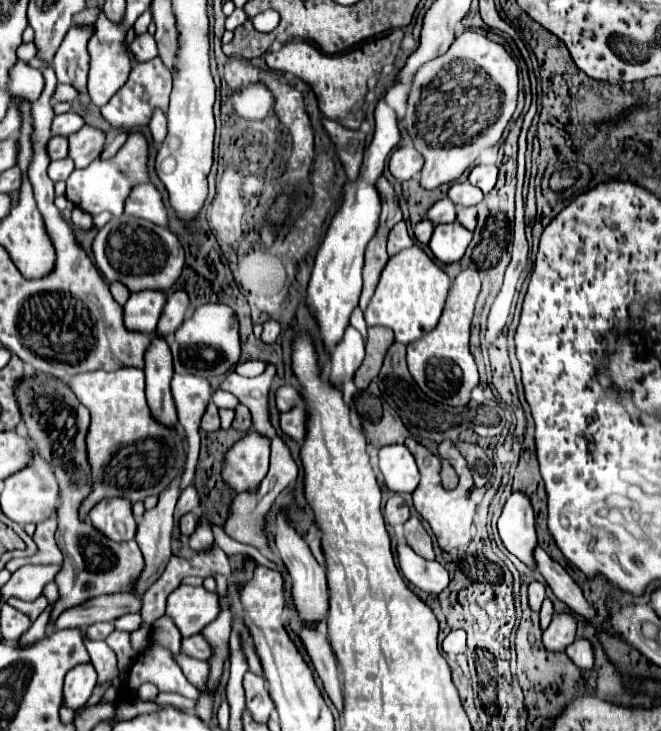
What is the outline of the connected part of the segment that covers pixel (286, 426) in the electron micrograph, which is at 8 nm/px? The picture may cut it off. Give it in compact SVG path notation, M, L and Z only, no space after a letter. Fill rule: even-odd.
M295 406L287 412L281 412L279 414L279 426L281 426L283 434L287 434L291 440L301 444L305 438L305 408Z

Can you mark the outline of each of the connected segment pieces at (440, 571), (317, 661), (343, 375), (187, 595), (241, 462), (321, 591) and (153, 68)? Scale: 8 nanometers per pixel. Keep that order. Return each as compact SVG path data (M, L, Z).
M401 538L397 544L399 550L399 564L401 564L401 572L403 576L417 586L419 590L427 592L427 594L439 594L447 588L447 584L451 582L447 570L439 564L439 562L429 562L425 558L419 558L409 546L407 542Z
M303 626L301 638L307 646L307 652L311 656L311 662L323 682L323 688L327 692L327 696L331 698L333 706L337 708L337 712L343 712L343 684L339 678L339 670L337 670L337 660L333 656L333 650L327 642L327 638L323 638L323 634L315 634L311 630L307 630Z
M349 324L343 338L331 352L331 382L343 386L343 382L355 376L355 370L361 366L365 356L363 336Z
M181 584L179 588L175 588L169 598L167 598L167 614L173 618L173 622L177 624L181 636L191 636L191 634L199 634L203 630L203 626L207 626L213 618L217 618L219 614L219 602L217 602L217 594L215 592L207 592L203 586L195 588L195 586L187 586Z
M257 432L241 438L225 456L223 482L235 492L255 490L269 468L269 440Z
M283 514L277 516L277 552L279 552L283 564L289 570L289 576L291 576L291 594L293 594L293 602L295 602L295 608L297 608L299 616L305 620L307 628L319 630L319 632L327 634L329 592L327 592L325 566L321 566L321 564L315 562L315 558L311 556L311 550L309 550L307 542L303 540L303 536L295 528L291 528L291 524L287 522L287 518Z
M153 58L153 60L149 60L149 62L132 66L125 86L101 108L101 116L103 116L115 130L133 132L133 130L137 130L137 128L141 128L141 126L147 126L151 120L151 116L153 116L153 112L155 112L157 108L163 110L163 112L167 112L169 94L171 94L171 74L169 74L169 70L163 66L163 62L159 62L159 58Z

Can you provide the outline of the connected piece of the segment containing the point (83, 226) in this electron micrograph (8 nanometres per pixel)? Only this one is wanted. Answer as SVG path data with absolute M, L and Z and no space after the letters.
M79 208L73 210L73 226L77 226L79 230L89 230L91 228L91 216Z

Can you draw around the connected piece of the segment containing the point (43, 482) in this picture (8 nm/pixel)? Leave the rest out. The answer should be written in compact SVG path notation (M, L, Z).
M31 446L31 462L21 468L19 472L11 474L9 478L3 480L3 490L1 490L1 510L17 524L27 524L27 522L43 522L47 520L59 500L59 484L57 478L51 470L51 466L39 456L39 450Z

